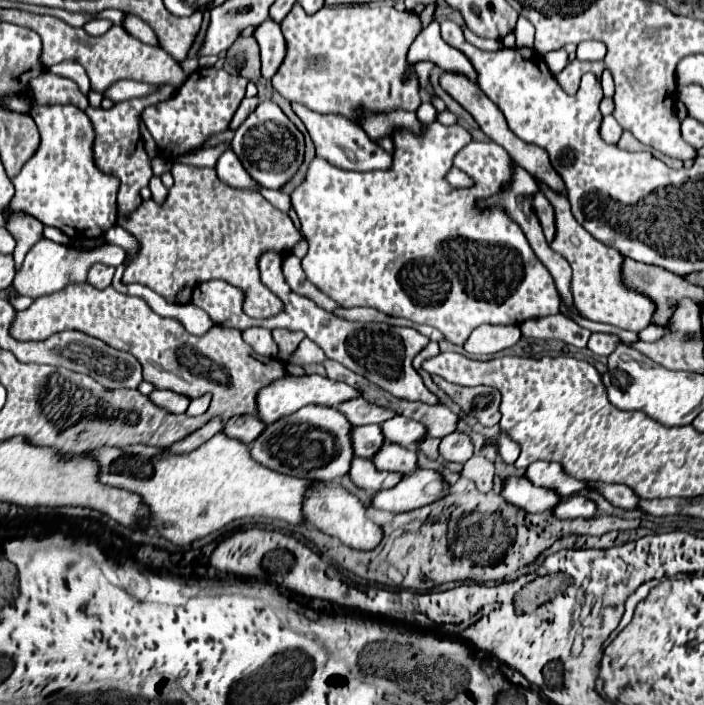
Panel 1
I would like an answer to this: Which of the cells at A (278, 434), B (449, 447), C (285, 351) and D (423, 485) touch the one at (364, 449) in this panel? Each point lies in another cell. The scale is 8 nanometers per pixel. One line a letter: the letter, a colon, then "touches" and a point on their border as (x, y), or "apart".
A: touches (349, 441)
B: apart
C: apart
D: apart

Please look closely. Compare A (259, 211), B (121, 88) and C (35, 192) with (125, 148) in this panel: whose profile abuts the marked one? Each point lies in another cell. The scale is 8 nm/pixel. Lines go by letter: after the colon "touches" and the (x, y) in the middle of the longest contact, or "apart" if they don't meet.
A: touches (132, 211)
B: touches (138, 97)
C: touches (99, 166)

